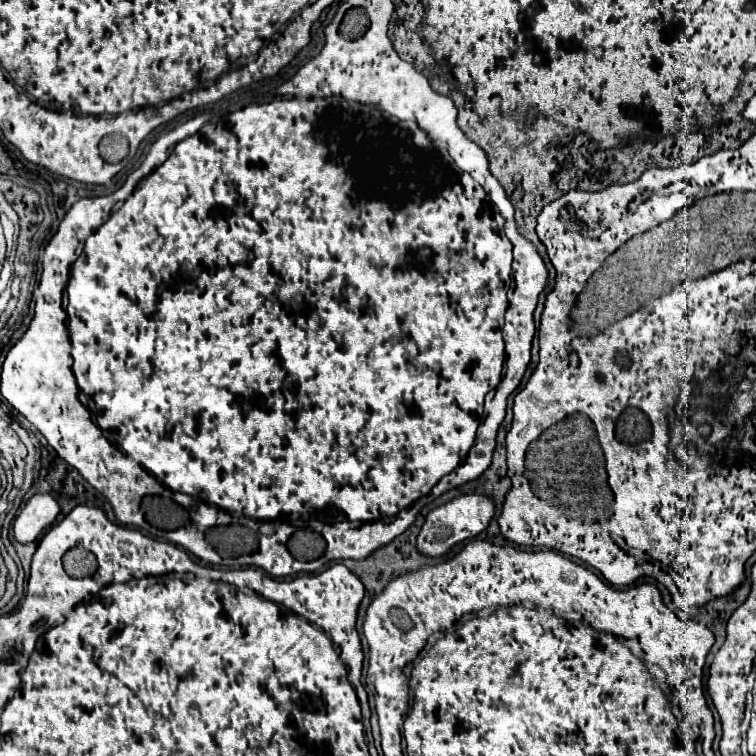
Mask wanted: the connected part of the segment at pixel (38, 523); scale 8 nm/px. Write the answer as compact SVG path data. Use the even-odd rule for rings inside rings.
M49 493L33 495L13 523L13 539L23 545L37 541L41 533L53 525L57 513L59 505L53 495Z

